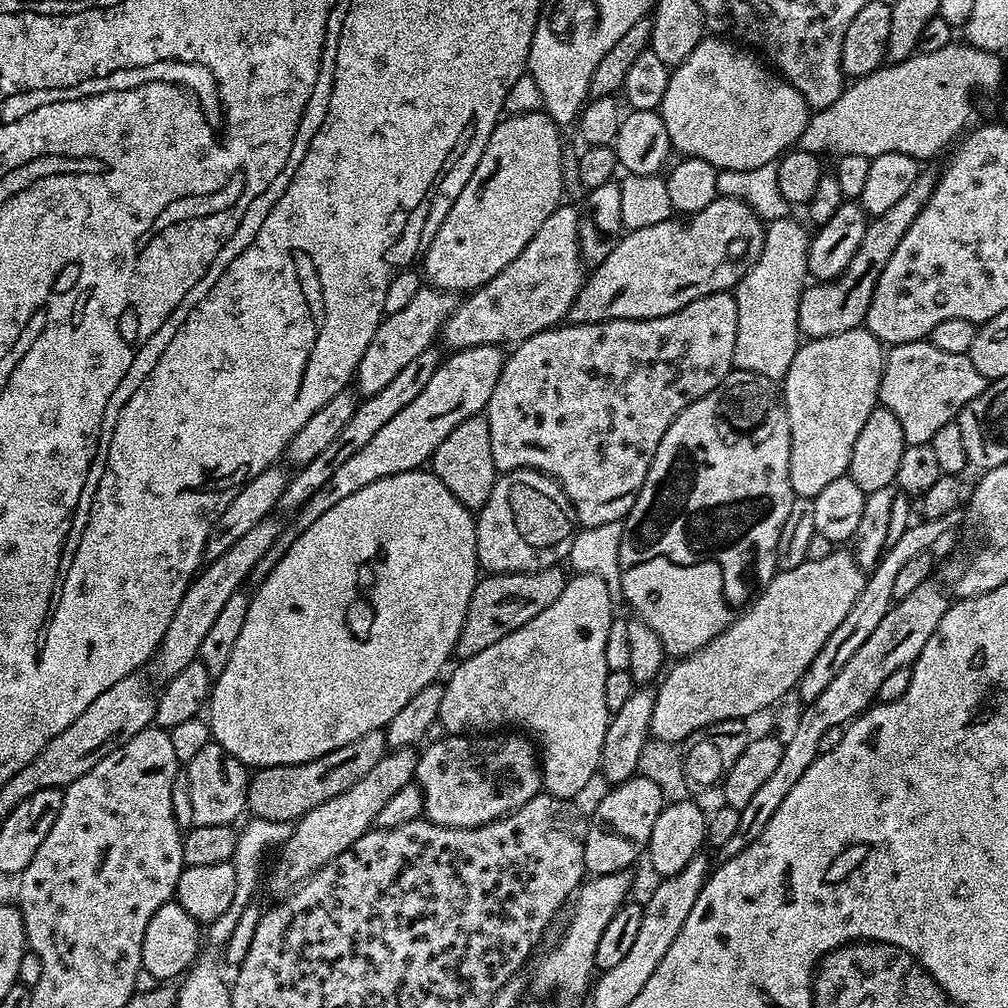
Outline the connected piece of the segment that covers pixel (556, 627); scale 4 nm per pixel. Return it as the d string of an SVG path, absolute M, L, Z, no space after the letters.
M576 574L565 583L562 594L558 594L557 600L542 614L530 618L526 626L518 626L514 634L506 634L506 638L501 638L499 642L494 642L494 646L486 646L482 654L474 654L470 658L459 661L451 669L452 677L443 681L444 693L442 694L442 706L440 707L439 727L444 727L443 731L448 734L488 734L493 730L520 730L530 734L531 739L538 745L538 759L540 762L540 774L542 777L542 788L549 796L557 796L563 800L572 800L576 795L591 782L597 779L600 766L600 755L602 754L602 742L606 738L610 713L606 710L606 634L610 634L610 626L614 619L612 613L613 591L608 587L608 582L592 574Z

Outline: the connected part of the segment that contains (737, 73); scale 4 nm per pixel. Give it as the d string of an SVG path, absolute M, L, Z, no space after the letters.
M705 38L700 40L698 46L694 46L694 50L690 50L687 58L671 69L666 94L662 98L658 111L662 122L666 122L666 134L670 136L672 147L677 153L680 152L681 157L693 156L699 160L710 162L718 170L724 169L726 171L754 170L755 167L764 166L766 163L779 161L780 157L797 143L799 136L806 130L810 117L808 103L802 98L802 94L798 94L798 90L794 90L792 84L777 75L755 51L749 50L747 47L741 46L728 38Z

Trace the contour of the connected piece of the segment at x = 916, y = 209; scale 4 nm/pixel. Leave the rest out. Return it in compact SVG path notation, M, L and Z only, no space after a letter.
M932 166L921 167L910 190L906 190L906 194L902 194L902 198L898 198L890 210L869 219L866 234L862 234L862 242L858 245L854 258L850 258L850 266L846 266L838 278L812 282L805 287L798 302L798 326L807 339L826 338L863 325L870 310L870 298L874 298L874 286L878 286L878 278L882 278L886 262L890 262L894 250L898 250L898 242L902 242L902 237L906 235L906 230L910 230L914 218L922 214L922 206L926 206L930 194L934 194L938 172L937 169L928 167Z

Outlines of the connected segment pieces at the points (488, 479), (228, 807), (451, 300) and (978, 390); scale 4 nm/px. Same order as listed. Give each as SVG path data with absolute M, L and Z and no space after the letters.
M483 415L471 416L466 422L454 426L450 434L434 450L430 461L431 472L470 510L479 510L490 498L498 479L494 454L490 454L490 426Z
M209 742L194 754L194 758L187 761L186 771L188 774L188 785L190 786L190 802L194 806L195 826L222 826L223 824L235 825L240 815L245 815L248 807L248 777L249 769L241 760L234 758L222 745Z
M422 286L402 310L399 310L398 313L385 315L378 330L374 330L374 338L370 338L370 346L366 346L366 354L362 354L362 362L358 362L356 367L355 391L361 397L366 397L378 394L378 390L386 390L387 384L408 363L414 362L414 358L418 358L418 354L433 347L441 335L445 322L450 318L452 311L456 309L457 303L457 293L444 292L440 288L431 286Z
M927 339L894 344L887 349L880 383L879 403L898 422L902 422L905 430L912 428L912 412L924 412L931 402L932 396L964 396L971 398L982 394L985 378L978 374L971 358L962 354L946 354L946 350L938 350Z

